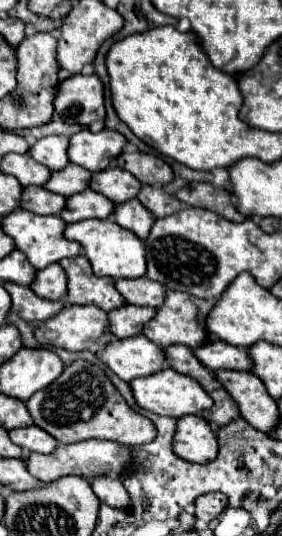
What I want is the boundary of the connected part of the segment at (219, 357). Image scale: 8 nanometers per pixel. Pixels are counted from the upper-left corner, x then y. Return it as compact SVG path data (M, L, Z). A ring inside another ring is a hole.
M221 339L205 341L201 349L195 349L193 355L211 371L215 369L237 369L237 371L249 371L251 361L245 349L229 345Z

